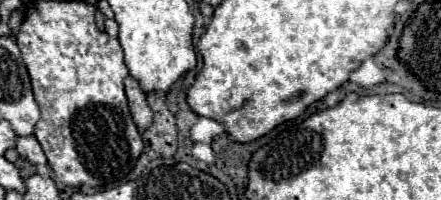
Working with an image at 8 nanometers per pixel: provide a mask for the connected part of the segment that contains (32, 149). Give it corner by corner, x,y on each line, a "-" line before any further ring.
30,135
30,137
18,137
16,149
18,149
20,157
28,159
30,163
36,163
36,165
46,163
46,155
44,155
44,151
42,151
42,147
40,147
40,143
38,143
38,139
34,135

